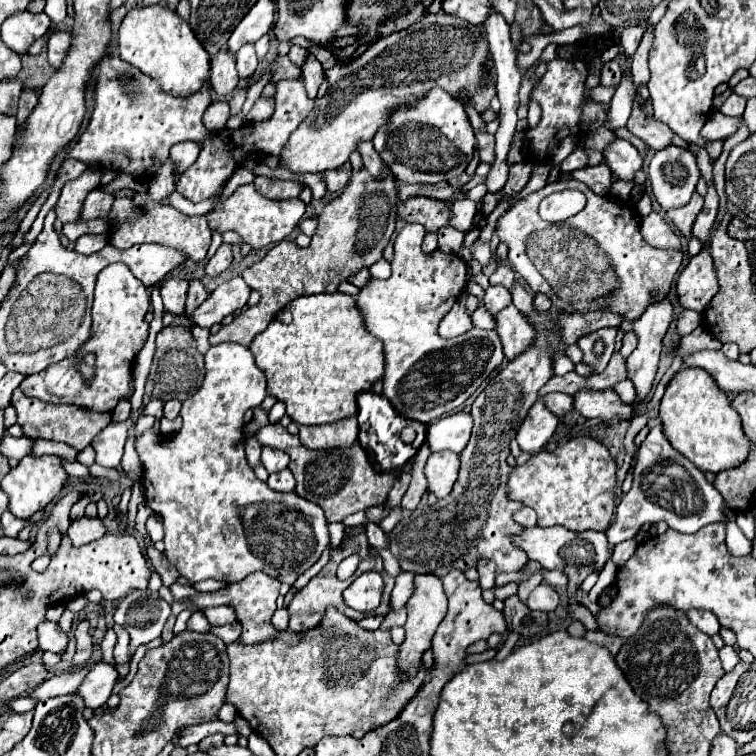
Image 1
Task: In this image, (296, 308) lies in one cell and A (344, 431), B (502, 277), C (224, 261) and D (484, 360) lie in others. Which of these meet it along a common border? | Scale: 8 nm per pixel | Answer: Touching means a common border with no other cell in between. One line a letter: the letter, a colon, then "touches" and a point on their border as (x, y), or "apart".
A: touches (326, 423)
B: apart
C: apart
D: touches (373, 335)

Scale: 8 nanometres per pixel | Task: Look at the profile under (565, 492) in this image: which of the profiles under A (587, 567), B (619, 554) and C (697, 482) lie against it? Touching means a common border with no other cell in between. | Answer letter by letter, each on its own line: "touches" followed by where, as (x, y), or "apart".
A: touches (570, 529)
B: apart
C: touches (614, 513)

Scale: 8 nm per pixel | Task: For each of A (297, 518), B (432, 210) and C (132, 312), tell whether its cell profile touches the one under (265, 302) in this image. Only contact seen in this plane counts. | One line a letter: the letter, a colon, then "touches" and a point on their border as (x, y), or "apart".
A: touches (231, 341)
B: touches (395, 208)
C: apart

